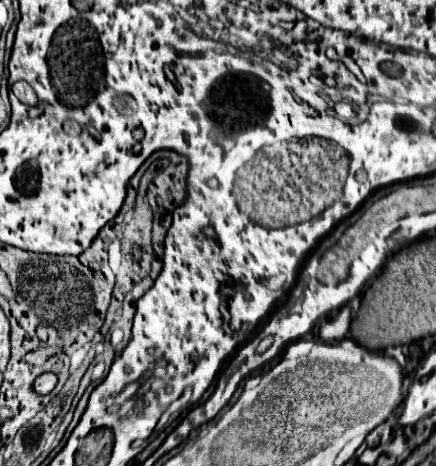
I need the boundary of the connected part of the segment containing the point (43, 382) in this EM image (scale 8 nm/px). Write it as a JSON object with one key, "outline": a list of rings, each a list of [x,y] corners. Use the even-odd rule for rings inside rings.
{"outline":[[[44,372],[40,378],[34,380],[34,386],[32,386],[32,388],[34,388],[36,394],[50,394],[50,392],[54,390],[56,382],[58,382],[58,378],[56,378],[52,372],[50,372],[50,374]]]}

